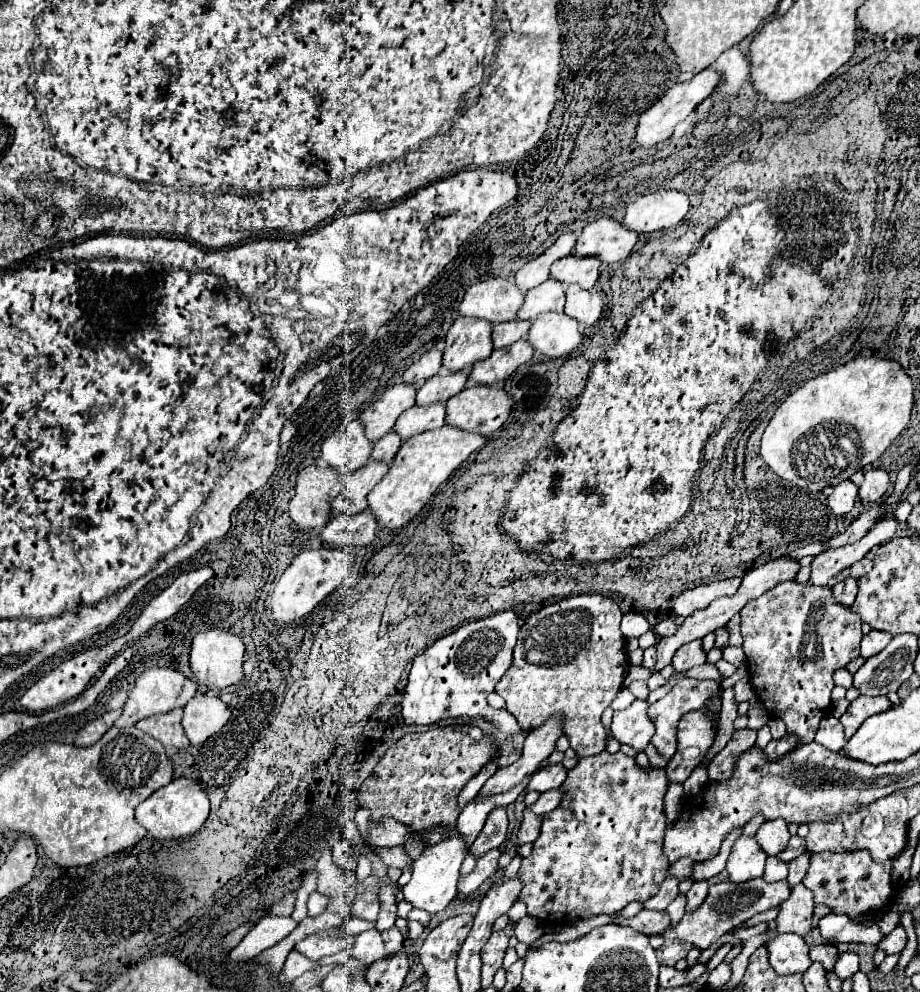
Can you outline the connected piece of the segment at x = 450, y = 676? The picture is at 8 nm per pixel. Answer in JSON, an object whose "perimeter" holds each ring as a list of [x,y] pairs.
{"perimeter":[[[505,610],[483,620],[473,620],[471,624],[467,622],[455,632],[435,640],[423,654],[415,656],[411,664],[401,702],[403,722],[407,726],[439,726],[457,718],[483,718],[513,738],[523,734],[513,714],[487,704],[487,696],[511,666],[519,630],[519,616],[513,610]]]}

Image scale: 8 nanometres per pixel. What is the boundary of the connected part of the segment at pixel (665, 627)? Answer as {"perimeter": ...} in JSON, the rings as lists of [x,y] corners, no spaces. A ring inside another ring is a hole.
{"perimeter":[[[663,620],[663,622],[659,622],[655,626],[655,634],[661,636],[661,638],[665,638],[669,634],[675,634],[677,632],[677,626],[679,626],[679,622],[675,622],[675,620]]]}

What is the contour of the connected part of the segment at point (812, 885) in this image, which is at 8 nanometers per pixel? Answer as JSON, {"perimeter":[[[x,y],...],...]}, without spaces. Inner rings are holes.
{"perimeter":[[[851,850],[845,854],[813,854],[803,884],[813,892],[815,904],[825,904],[833,910],[833,914],[847,914],[849,918],[855,918],[867,912],[881,912],[893,902],[895,896],[895,886],[891,882],[893,860],[895,858],[889,862],[873,862],[867,850]]]}

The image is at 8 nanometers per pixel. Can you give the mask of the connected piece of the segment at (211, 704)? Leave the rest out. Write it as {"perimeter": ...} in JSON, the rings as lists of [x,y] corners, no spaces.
{"perimeter":[[[197,692],[183,708],[183,728],[191,744],[201,744],[217,734],[229,720],[231,712],[217,696]]]}

